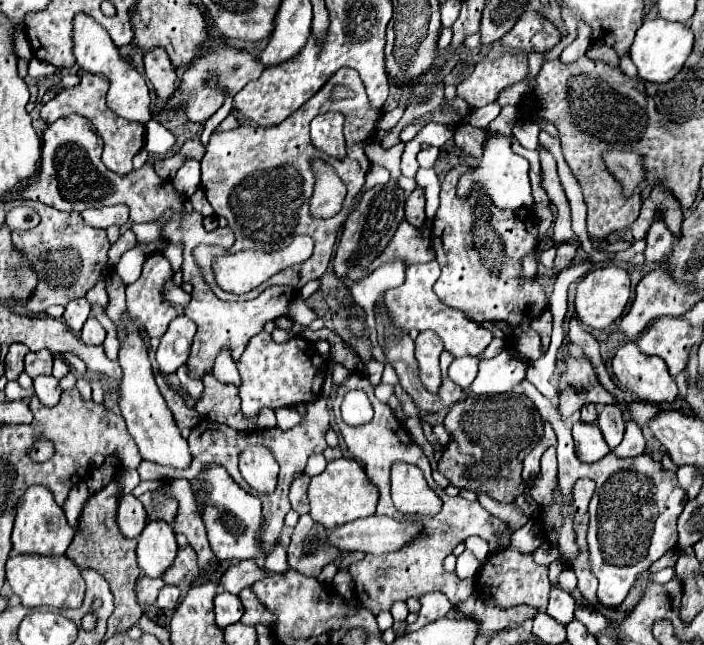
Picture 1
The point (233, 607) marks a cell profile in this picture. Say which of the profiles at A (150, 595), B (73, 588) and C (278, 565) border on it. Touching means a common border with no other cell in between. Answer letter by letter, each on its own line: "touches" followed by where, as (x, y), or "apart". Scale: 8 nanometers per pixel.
A: apart
B: apart
C: apart

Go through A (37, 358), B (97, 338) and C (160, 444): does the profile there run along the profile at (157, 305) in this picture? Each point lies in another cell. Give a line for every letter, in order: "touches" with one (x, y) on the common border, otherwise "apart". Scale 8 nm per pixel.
A: apart
B: apart
C: touches (133, 320)

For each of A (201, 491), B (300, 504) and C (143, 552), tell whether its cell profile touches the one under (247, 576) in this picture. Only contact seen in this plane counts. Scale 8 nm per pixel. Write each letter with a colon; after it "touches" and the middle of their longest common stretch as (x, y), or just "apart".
A: touches (251, 558)
B: apart
C: apart

